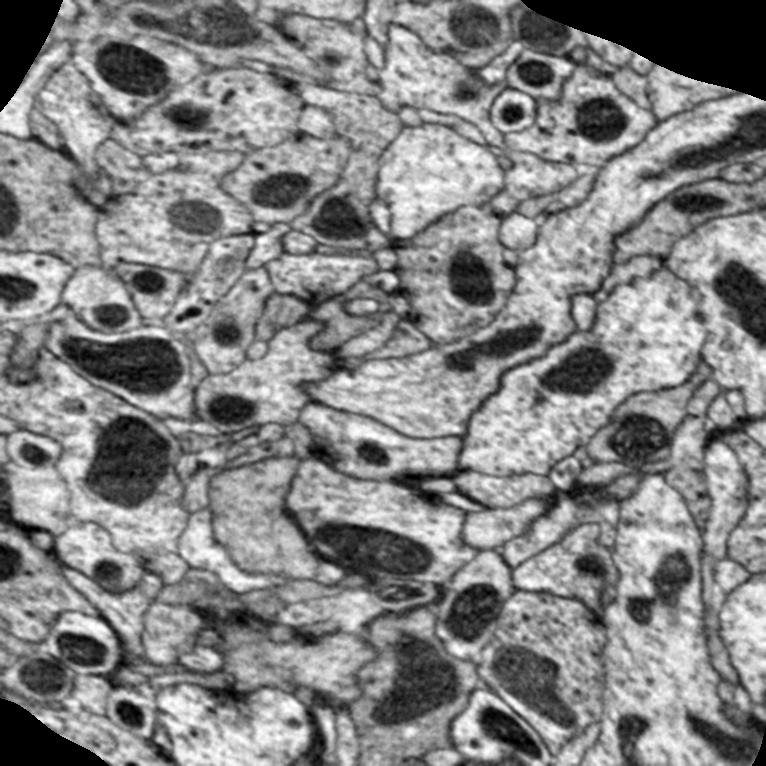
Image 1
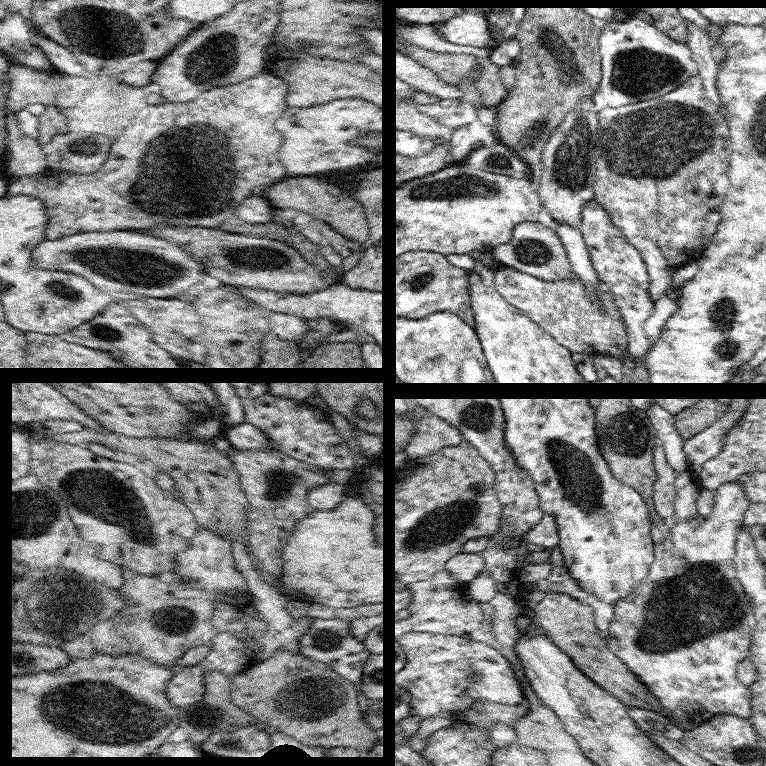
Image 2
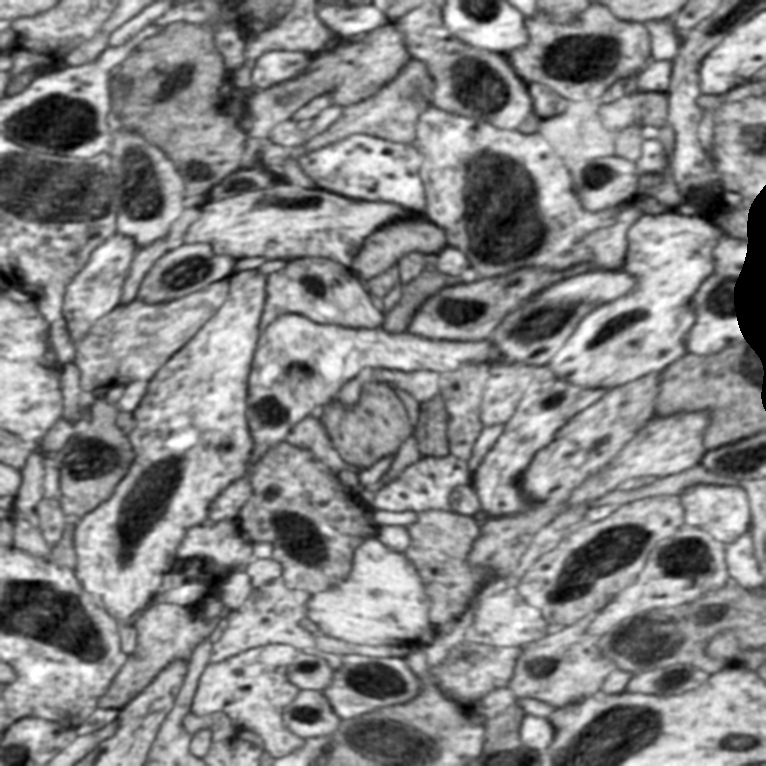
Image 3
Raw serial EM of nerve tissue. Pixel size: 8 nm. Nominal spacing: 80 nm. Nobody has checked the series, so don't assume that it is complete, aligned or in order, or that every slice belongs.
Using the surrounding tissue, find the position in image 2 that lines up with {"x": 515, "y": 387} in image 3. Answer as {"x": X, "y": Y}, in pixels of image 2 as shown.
{"x": 155, "y": 316}

